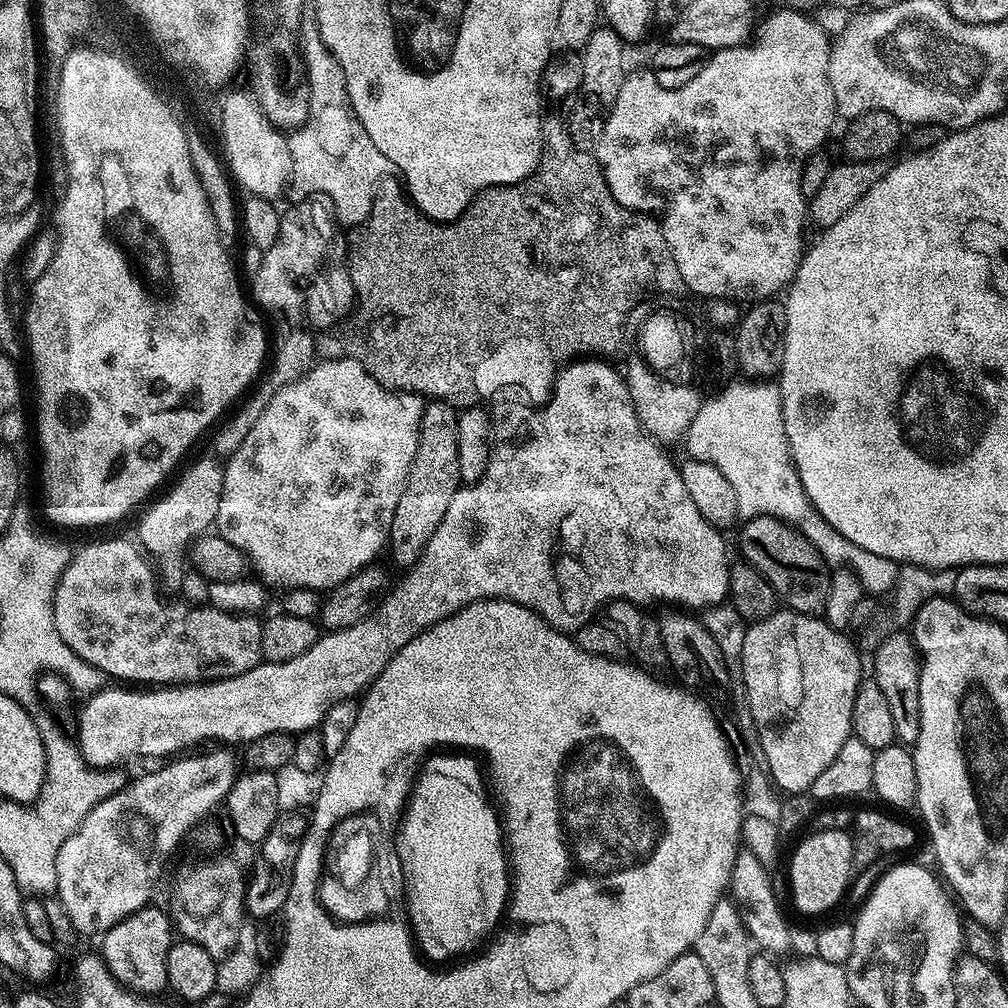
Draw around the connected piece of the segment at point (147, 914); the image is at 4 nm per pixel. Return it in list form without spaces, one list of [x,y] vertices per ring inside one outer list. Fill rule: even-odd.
[[[149,906],[139,908],[137,912],[115,924],[109,932],[103,933],[102,955],[117,982],[137,994],[165,991],[168,988],[166,954],[174,943],[173,928],[169,913],[167,916],[162,909]]]

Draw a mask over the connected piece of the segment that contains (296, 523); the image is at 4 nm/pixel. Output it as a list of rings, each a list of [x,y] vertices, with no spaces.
[[[324,360],[317,363],[308,369],[305,376],[282,386],[282,390],[278,390],[274,398],[270,398],[270,406],[266,406],[266,410],[258,414],[258,422],[254,422],[250,434],[246,434],[242,446],[238,446],[236,453],[227,457],[223,465],[224,481],[214,525],[215,531],[244,553],[247,563],[251,567],[252,564],[256,567],[255,575],[265,585],[277,584],[281,590],[293,588],[331,590],[337,588],[339,584],[346,583],[355,572],[360,572],[373,563],[377,559],[376,555],[383,548],[385,551],[389,543],[388,535],[394,522],[394,510],[398,506],[398,498],[402,498],[404,488],[408,484],[410,466],[418,450],[420,423],[425,403],[425,397],[418,396],[415,392],[393,392],[391,388],[383,388],[357,360]]]

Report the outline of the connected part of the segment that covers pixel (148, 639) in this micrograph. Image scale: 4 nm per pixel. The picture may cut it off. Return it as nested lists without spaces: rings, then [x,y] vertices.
[[[100,540],[97,544],[88,544],[81,552],[77,551],[73,555],[60,576],[56,593],[52,599],[52,617],[62,642],[66,642],[66,646],[70,646],[70,650],[74,650],[74,654],[78,654],[78,658],[82,658],[90,666],[97,668],[105,677],[113,676],[116,679],[113,681],[132,682],[128,680],[141,680],[144,683],[141,685],[144,686],[183,686],[201,682],[215,682],[241,676],[249,672],[251,668],[257,668],[260,665],[264,655],[262,650],[262,624],[256,616],[235,616],[232,612],[223,612],[211,606],[192,606],[187,609],[189,612],[184,612],[181,616],[168,620],[168,608],[163,604],[162,601],[164,600],[158,591],[153,565],[151,563],[148,565],[144,561],[144,558],[146,559],[145,553],[132,540],[131,542],[128,540]]]

